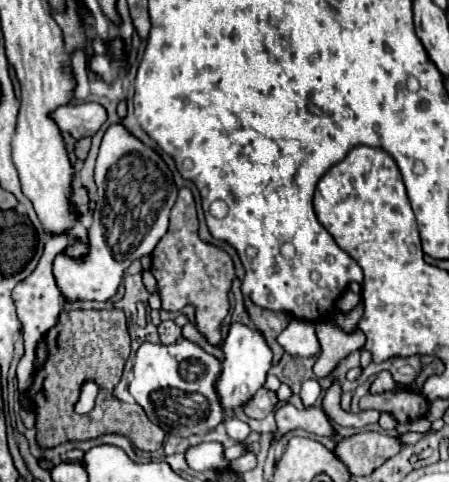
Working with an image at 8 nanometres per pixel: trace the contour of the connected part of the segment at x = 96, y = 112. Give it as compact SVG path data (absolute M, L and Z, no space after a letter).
M86 102L86 104L60 106L52 118L56 120L62 132L68 132L76 140L80 140L84 136L92 138L102 128L102 124L108 120L108 114L104 106Z

